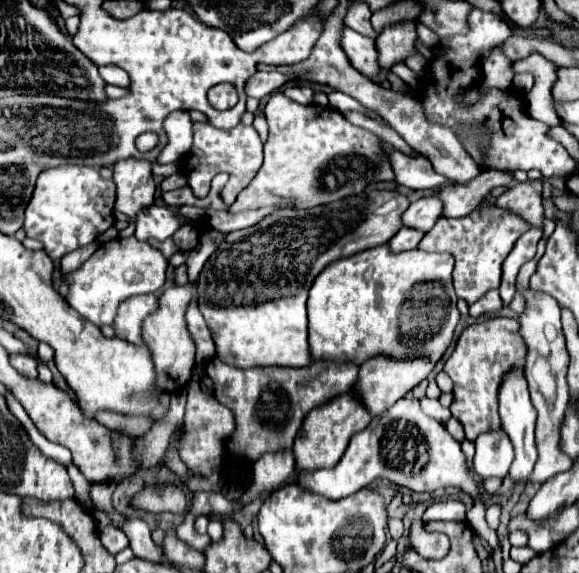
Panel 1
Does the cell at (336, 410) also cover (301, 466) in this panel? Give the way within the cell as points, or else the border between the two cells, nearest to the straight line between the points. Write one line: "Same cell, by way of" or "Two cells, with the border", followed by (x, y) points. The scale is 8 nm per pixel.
Same cell, by way of (312, 434)

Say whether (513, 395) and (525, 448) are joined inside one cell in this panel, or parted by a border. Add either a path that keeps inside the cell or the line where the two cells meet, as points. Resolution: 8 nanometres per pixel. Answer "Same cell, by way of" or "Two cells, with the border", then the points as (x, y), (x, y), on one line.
Same cell, by way of (530, 429)

